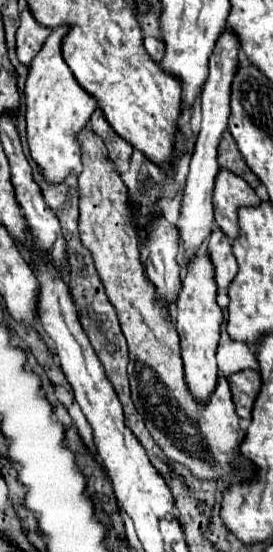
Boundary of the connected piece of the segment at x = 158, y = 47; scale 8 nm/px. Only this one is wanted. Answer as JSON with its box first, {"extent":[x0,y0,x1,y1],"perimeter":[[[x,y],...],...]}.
{"extent":[145,37,165,63],"perimeter":[[[145,37],[145,49],[147,49],[147,53],[151,55],[151,59],[155,63],[159,63],[163,59],[163,55],[165,55],[165,43],[163,43],[163,39]]]}

